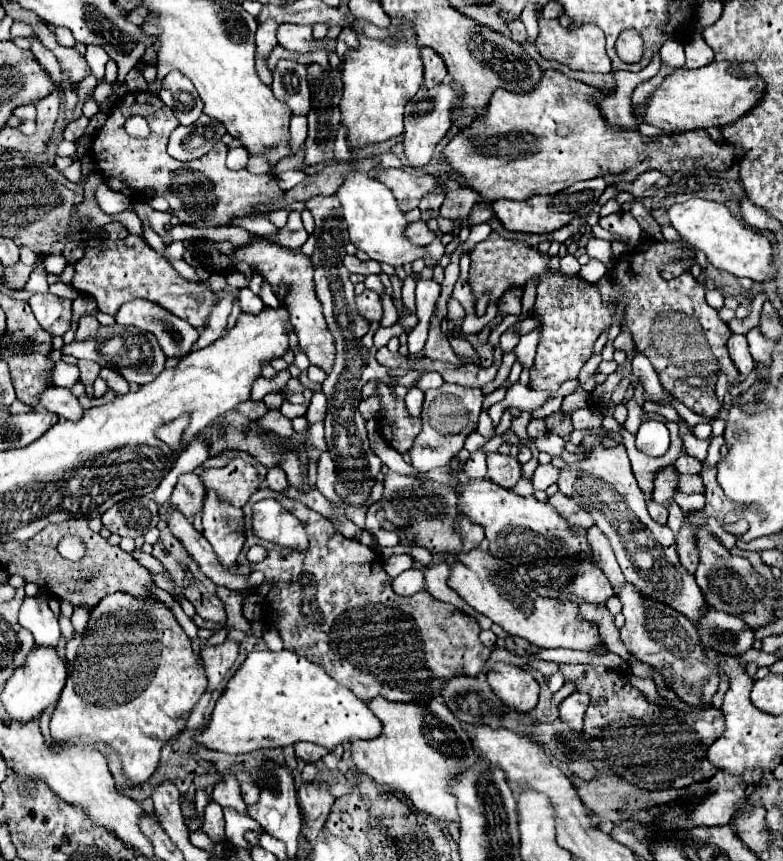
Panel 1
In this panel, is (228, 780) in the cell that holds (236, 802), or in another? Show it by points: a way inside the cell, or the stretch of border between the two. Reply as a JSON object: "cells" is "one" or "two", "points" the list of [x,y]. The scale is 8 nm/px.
{"cells":"one","points":[[230,791]]}

